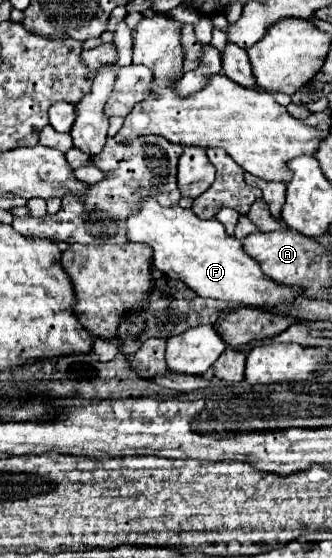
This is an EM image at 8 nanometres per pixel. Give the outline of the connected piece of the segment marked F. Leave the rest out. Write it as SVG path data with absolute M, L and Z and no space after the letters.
M145 198L141 202L141 210L133 214L133 218L127 218L127 234L131 242L141 242L153 248L153 266L161 270L165 276L185 282L195 294L203 298L215 298L223 302L235 302L239 306L257 306L263 310L271 310L275 306L289 306L295 302L295 298L305 296L305 290L301 286L285 286L273 282L269 276L265 276L259 268L259 264L243 250L243 242L235 236L229 236L225 228L215 220L201 220L191 210L183 210L181 206L161 206L155 198Z

